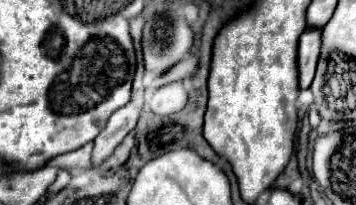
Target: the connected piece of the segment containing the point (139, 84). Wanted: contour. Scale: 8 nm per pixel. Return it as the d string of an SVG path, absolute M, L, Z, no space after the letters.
M137 16L131 20L131 36L133 36L133 46L136 54L136 70L133 78L133 94L131 102L127 102L123 108L115 110L107 122L107 126L99 132L99 136L93 140L93 164L101 164L113 150L115 146L135 128L139 114L143 108L143 53L141 38L145 26L145 18Z

